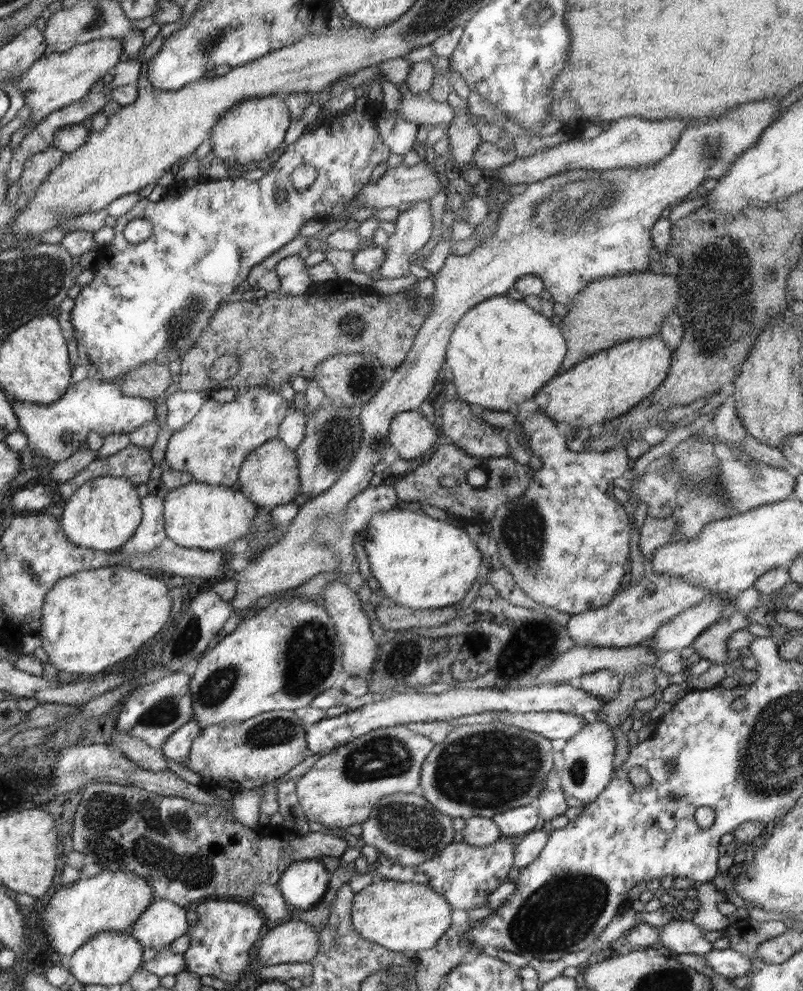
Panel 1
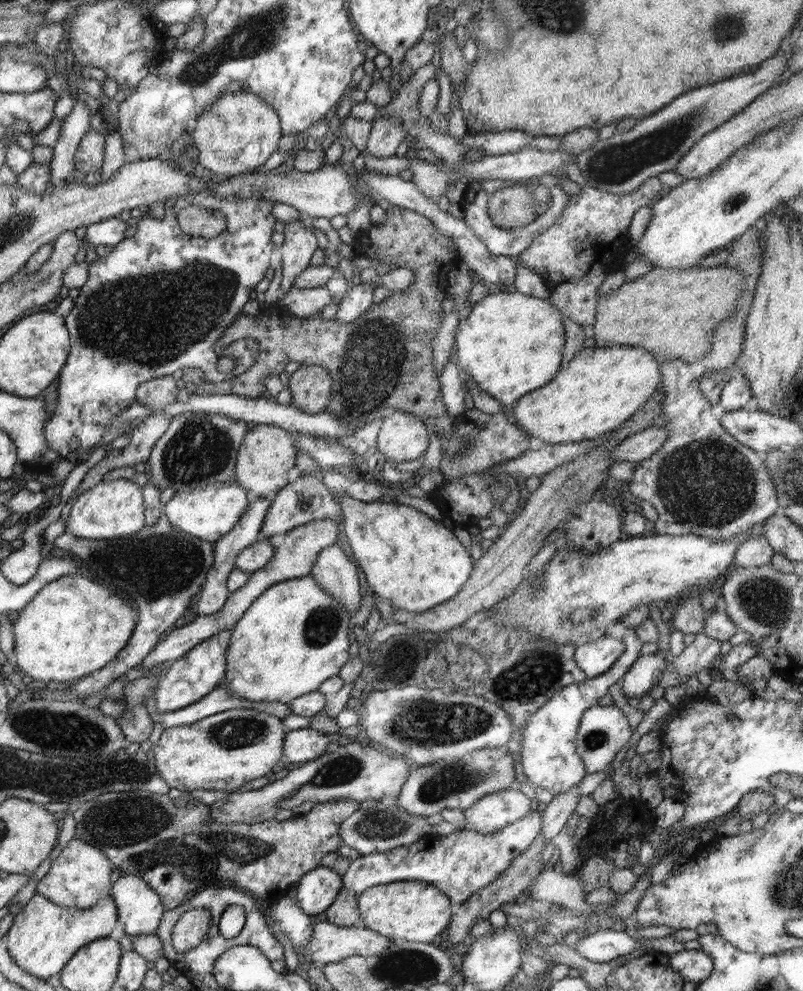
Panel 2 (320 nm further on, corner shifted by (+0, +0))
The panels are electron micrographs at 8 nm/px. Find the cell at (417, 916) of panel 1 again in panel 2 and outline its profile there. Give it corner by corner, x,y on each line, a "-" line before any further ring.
417,880
372,886
357,896
357,905
361,925
393,940
402,939
415,943
438,942
455,911
454,904
444,892
429,882

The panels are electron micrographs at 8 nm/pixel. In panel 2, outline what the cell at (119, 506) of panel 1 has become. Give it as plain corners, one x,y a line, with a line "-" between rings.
128,479
108,482
102,480
100,484
78,495
65,526
66,531
73,533
74,536
104,540
135,535
147,524
145,518
145,506
142,504
142,488
136,482

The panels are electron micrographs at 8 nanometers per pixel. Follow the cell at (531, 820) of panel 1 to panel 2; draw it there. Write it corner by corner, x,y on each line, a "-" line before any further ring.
517,786
508,787
504,790
487,794
485,797
476,800
472,806
464,809
463,813
465,814
466,822
463,828
478,834
498,832
509,824
516,822
520,817
528,814
528,811
532,811
532,800
522,793

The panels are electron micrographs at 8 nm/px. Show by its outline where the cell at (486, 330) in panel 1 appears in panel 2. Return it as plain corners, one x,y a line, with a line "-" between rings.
502,289
472,305
455,336
457,363
478,386
505,407
546,386
562,368
563,315
548,299

